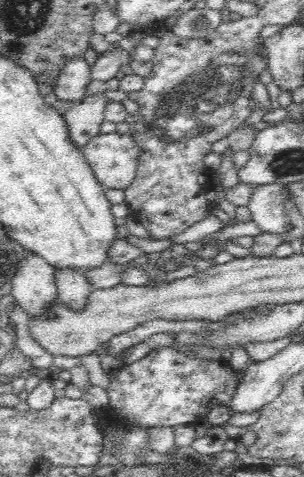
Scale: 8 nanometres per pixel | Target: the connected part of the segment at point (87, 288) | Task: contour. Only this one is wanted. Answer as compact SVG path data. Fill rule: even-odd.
M56 268L54 276L58 300L66 302L70 309L80 311L88 294L93 292L84 271L79 268Z

